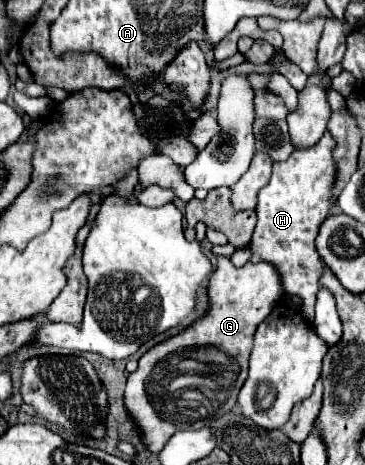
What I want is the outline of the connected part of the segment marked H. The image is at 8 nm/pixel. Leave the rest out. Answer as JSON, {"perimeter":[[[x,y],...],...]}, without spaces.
{"perimeter":[[[329,132],[323,134],[323,138],[309,146],[309,148],[297,148],[285,162],[277,162],[273,164],[273,174],[267,186],[263,186],[257,194],[257,226],[251,238],[251,262],[271,262],[275,264],[275,268],[281,274],[283,280],[283,288],[289,294],[299,294],[303,298],[303,312],[307,320],[313,320],[313,302],[315,296],[319,292],[319,276],[321,276],[321,258],[315,250],[315,238],[319,234],[319,226],[321,222],[329,216],[329,206],[333,206],[333,200],[329,198],[329,190],[333,186],[333,138]]]}

